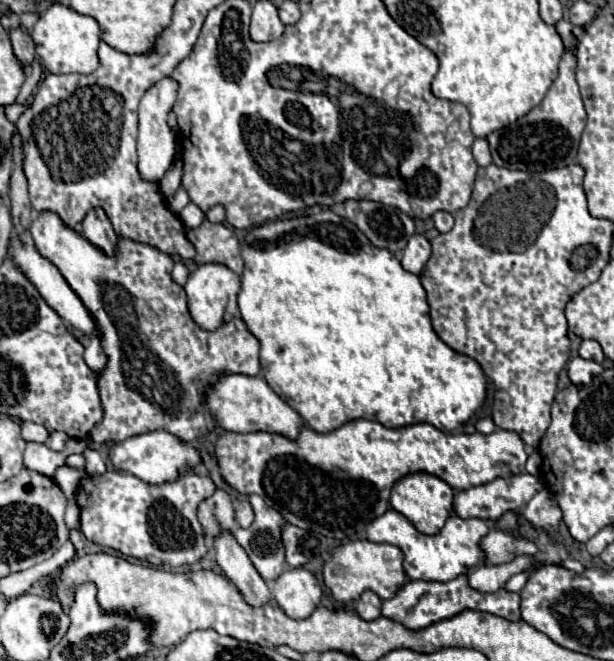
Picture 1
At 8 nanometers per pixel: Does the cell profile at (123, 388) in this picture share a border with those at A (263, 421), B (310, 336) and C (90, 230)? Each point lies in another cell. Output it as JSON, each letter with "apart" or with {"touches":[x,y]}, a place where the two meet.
{"A":{"touches":[213,386]},"B":{"touches":[256,339]},"C":{"touches":[101,249]}}

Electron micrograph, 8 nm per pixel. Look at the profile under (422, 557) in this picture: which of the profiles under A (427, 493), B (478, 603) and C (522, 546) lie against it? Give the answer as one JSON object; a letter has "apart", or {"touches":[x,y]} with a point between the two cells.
{"A":{"touches":[418,529]},"B":{"touches":[437,581]},"C":{"touches":[483,548]}}

